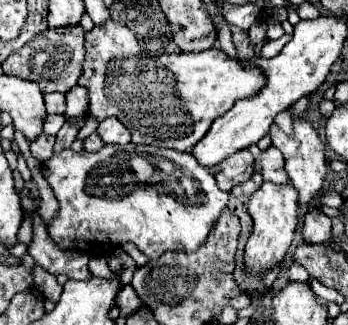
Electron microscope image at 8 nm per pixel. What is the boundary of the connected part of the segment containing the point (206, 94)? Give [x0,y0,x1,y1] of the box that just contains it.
[78,19,264,151]

